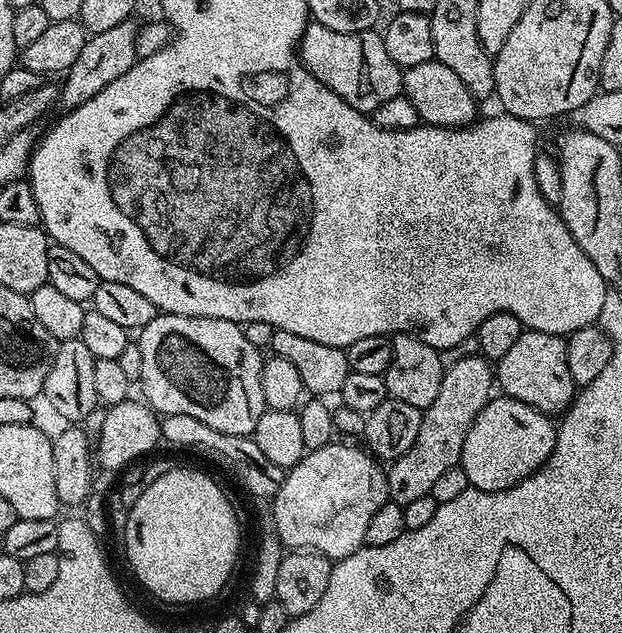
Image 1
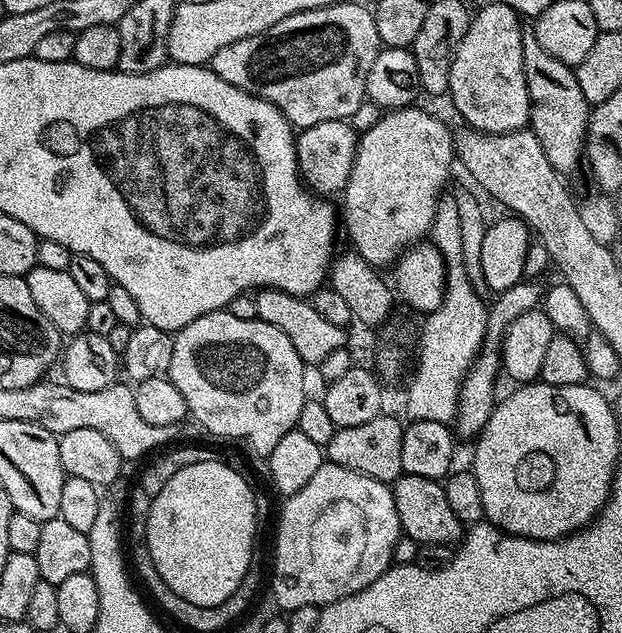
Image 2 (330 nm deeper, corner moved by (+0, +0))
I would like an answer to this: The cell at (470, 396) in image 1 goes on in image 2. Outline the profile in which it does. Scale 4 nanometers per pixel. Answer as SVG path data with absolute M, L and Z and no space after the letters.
M525 278L520 283L510 286L510 290L499 293L496 301L491 301L488 310L488 321L486 322L486 334L484 345L481 346L476 361L470 366L466 378L460 387L458 394L458 410L454 421L454 432L457 437L469 436L475 438L480 435L486 422L490 418L493 408L498 403L496 396L496 379L501 379L502 365L500 362L500 347L504 345L504 331L521 314L526 314L531 308L537 307L542 300L542 288L539 288L537 281L532 278Z

